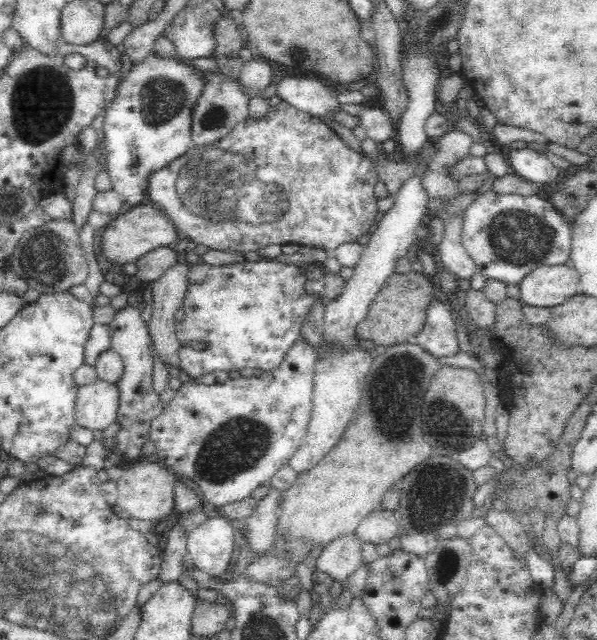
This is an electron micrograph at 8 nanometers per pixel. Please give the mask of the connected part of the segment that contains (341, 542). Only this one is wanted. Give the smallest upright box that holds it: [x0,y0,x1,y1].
[314,534,363,587]

